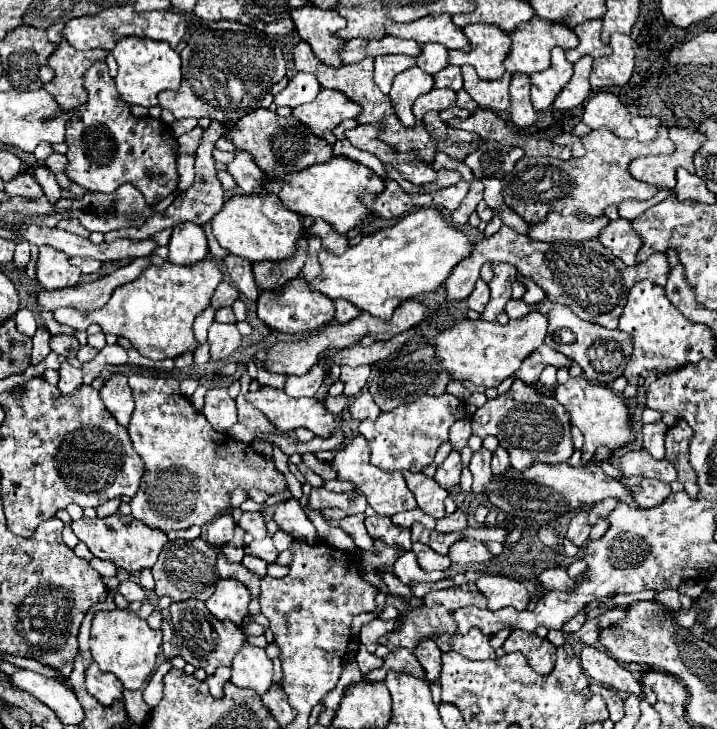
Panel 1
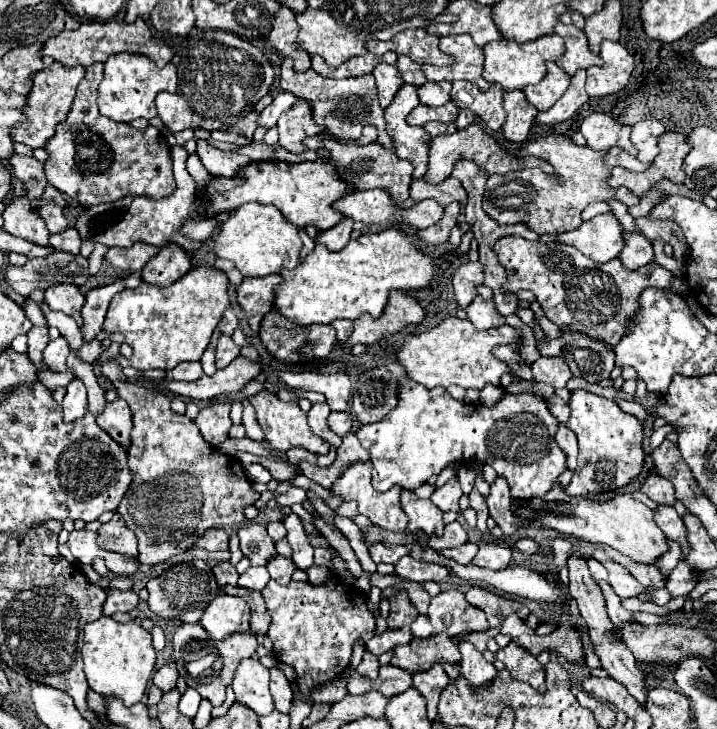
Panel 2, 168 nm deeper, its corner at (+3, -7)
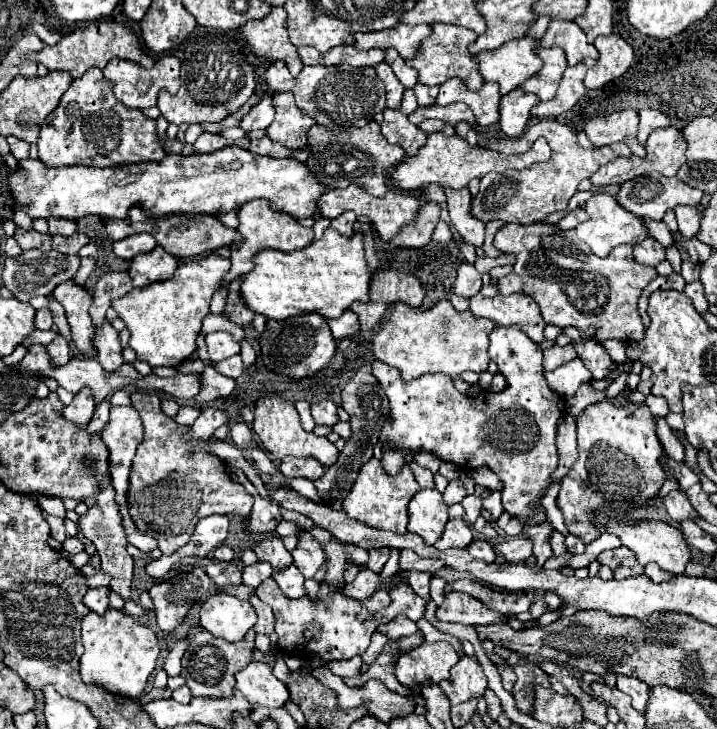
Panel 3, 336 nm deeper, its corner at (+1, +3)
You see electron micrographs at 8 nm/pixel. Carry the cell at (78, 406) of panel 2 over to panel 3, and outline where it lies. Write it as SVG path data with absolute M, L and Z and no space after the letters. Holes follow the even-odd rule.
M78 394L74 396L72 404L64 408L64 418L78 428L86 428L94 416L94 408L96 406L92 402L92 394Z

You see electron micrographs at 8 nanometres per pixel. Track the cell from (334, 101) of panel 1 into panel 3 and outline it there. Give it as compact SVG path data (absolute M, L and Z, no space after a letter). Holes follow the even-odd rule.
M284 92L274 94L272 104L276 108L276 116L274 116L274 122L266 130L266 136L294 150L306 146L306 134L310 126L314 126L316 122L308 118L306 114L302 114L300 110L296 110L292 102L292 94L284 94Z

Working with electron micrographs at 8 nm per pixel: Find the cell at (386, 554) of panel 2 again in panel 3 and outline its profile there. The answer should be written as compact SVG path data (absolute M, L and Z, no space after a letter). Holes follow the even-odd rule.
M388 548L370 550L368 552L368 562L362 564L362 570L372 570L372 572L380 574L382 568L384 568L384 564L386 564L386 560L388 560L388 556L390 556L390 550Z

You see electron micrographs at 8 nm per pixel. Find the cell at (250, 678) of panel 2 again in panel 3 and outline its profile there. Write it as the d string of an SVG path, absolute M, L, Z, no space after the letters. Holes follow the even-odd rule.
M250 662L236 674L236 688L248 702L266 708L280 708L290 700L288 686L280 682L264 662Z

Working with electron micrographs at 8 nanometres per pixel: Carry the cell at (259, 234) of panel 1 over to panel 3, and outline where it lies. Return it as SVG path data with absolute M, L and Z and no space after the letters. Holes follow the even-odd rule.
M252 200L248 204L244 204L238 210L238 218L240 218L240 234L244 236L242 242L238 242L236 246L230 246L232 250L232 268L223 279L223 285L218 289L212 297L210 305L210 313L218 314L223 312L226 306L226 298L228 296L228 284L238 278L240 274L244 274L244 270L252 270L252 258L256 252L260 252L263 248L274 248L274 250L282 250L282 252L292 252L292 250L302 250L306 248L312 240L314 240L314 232L312 228L304 228L300 226L300 222L288 214L280 214L270 210L268 202L264 200Z

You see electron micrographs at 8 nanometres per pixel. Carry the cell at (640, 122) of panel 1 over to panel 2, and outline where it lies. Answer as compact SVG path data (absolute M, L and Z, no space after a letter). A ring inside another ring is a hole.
M646 120L632 126L632 144L638 150L638 160L652 162L658 156L658 138L664 134L664 126L658 120Z

